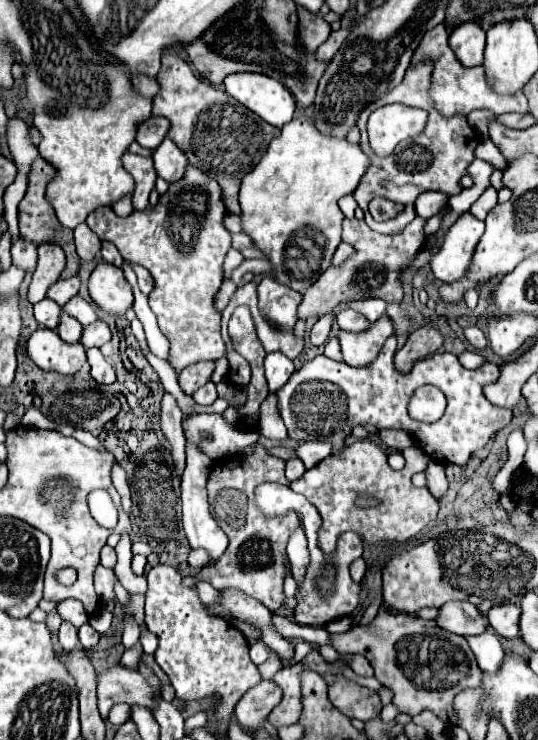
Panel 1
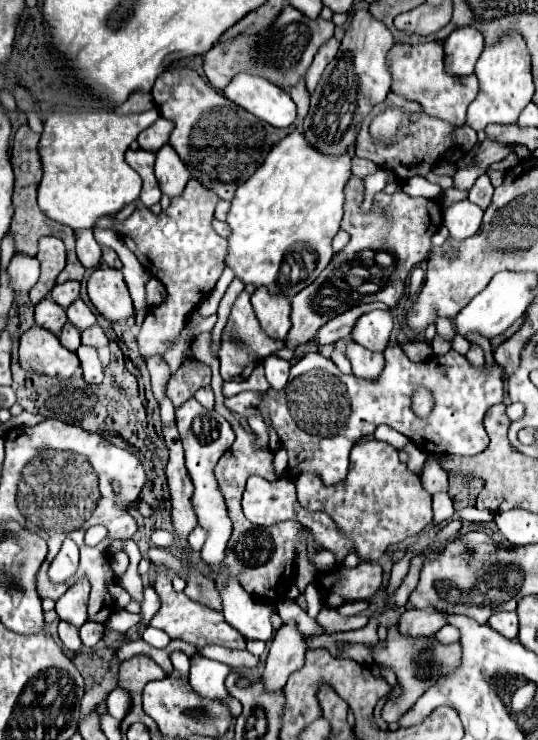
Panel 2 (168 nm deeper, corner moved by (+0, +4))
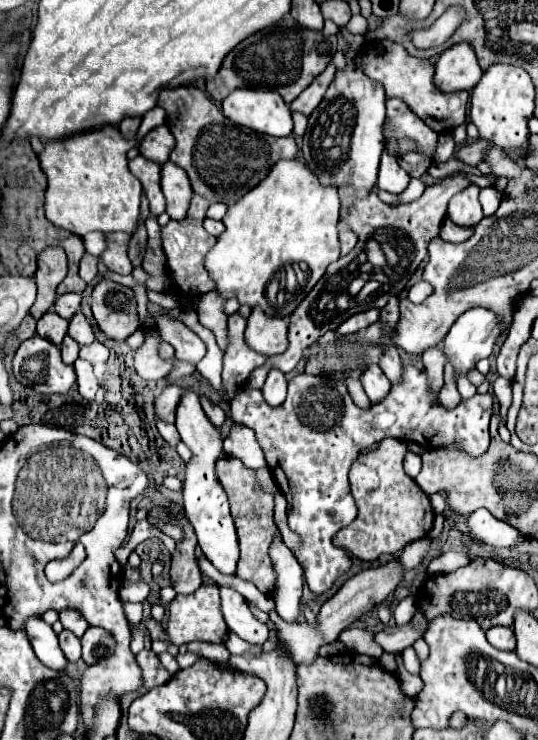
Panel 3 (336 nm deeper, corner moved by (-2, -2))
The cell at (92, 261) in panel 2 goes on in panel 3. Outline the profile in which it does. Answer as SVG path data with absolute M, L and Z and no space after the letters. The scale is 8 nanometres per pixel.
M88 252L82 256L82 260L80 260L80 276L86 282L92 282L98 276L98 256L92 256Z

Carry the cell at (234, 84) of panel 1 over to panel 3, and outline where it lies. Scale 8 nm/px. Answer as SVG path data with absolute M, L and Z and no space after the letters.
M238 88L222 102L226 118L270 136L292 134L292 110L274 90Z

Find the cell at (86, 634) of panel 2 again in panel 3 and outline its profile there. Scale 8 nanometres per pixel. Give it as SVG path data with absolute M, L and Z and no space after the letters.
M88 628L82 636L82 660L86 664L96 664L100 658L112 654L114 638L102 628Z

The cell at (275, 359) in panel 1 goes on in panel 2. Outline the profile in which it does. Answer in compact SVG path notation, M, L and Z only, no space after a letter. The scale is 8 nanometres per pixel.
M268 356L262 360L264 368L266 368L266 380L270 384L270 388L274 390L282 390L288 382L288 370L290 370L290 362L276 358L276 356Z

